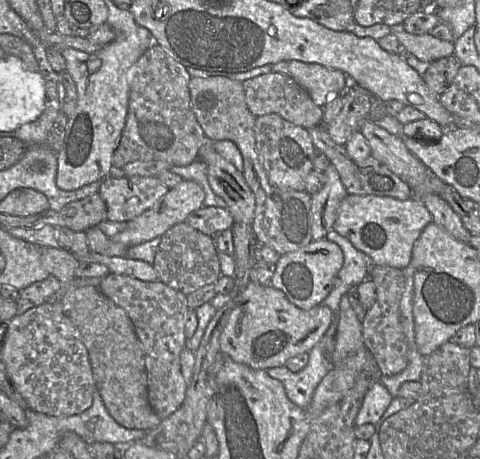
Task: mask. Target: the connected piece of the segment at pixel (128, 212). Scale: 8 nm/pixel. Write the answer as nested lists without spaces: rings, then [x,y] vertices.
[[[106,177],[98,194],[107,207],[107,220],[128,222],[150,209],[169,188],[157,177]]]

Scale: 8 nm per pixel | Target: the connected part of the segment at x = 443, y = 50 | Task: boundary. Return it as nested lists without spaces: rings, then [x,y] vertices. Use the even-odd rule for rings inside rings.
[[[402,23],[390,28],[398,37],[401,46],[420,60],[433,62],[454,54],[453,42],[438,39],[429,33],[411,34],[404,29]]]

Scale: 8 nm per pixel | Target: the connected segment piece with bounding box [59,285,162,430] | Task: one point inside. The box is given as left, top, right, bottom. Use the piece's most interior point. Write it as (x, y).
(116, 355)

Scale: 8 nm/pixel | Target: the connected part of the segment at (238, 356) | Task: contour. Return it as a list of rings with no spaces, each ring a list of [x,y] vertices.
[[[250,282],[239,295],[239,301],[232,309],[220,335],[220,351],[230,356],[235,362],[253,369],[266,370],[285,366],[289,358],[308,353],[322,339],[334,318],[334,312],[328,306],[320,304],[310,309],[301,309],[291,303],[281,290],[271,285],[264,286]]]

